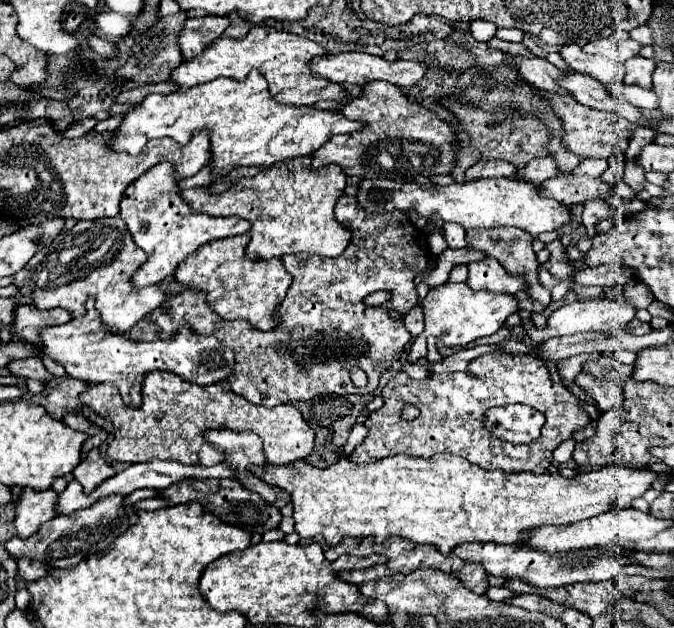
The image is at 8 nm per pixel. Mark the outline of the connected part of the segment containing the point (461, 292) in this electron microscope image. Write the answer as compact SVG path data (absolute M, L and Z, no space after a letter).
M445 283L429 289L421 307L425 315L425 337L437 337L445 347L465 347L479 337L493 335L499 327L503 327L505 319L519 309L513 295L473 291L467 283Z

